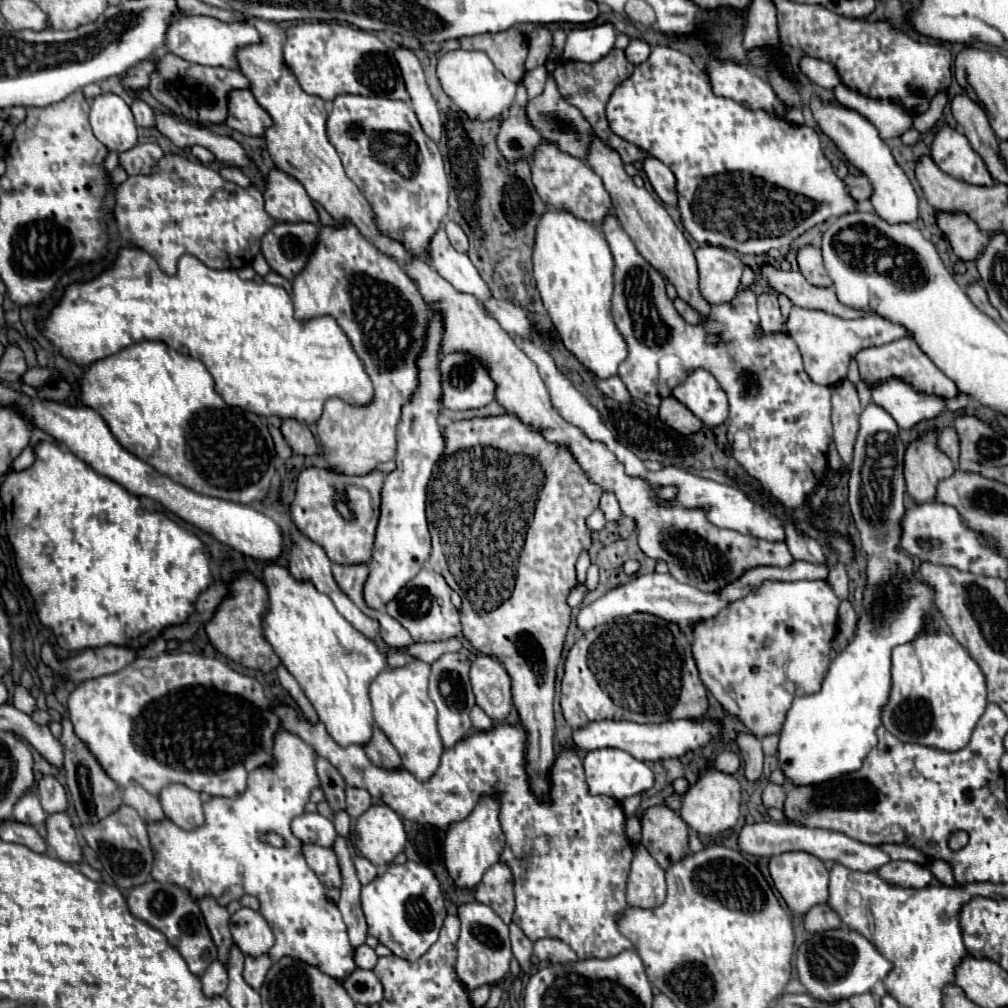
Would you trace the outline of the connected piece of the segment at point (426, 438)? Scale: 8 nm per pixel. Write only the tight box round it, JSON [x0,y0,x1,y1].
[363,316,445,610]

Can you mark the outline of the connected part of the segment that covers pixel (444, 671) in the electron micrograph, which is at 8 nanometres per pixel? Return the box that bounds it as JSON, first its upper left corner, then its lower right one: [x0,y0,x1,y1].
[429,652,475,748]

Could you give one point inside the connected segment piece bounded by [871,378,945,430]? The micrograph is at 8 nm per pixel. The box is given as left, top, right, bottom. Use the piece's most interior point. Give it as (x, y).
(907, 407)

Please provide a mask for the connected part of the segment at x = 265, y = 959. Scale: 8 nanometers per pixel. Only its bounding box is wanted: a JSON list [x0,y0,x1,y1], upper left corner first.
[243,954,271,990]

